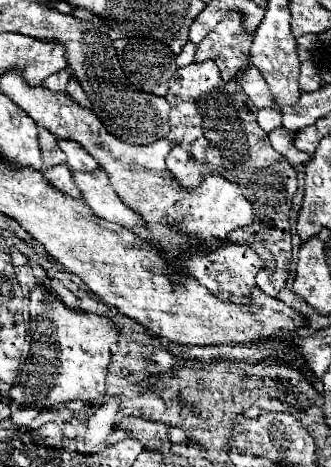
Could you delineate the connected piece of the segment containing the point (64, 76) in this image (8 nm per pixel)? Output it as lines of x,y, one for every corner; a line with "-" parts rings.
64,69
64,71
58,71
58,73
50,75
50,79
44,79
42,87
50,89
50,91
54,91
54,93
62,93
62,91
66,91
68,79
70,79
70,71

